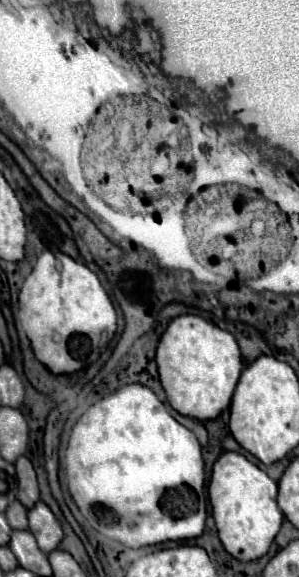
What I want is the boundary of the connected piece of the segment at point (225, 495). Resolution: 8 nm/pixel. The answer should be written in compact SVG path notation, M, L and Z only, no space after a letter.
M223 453L213 465L209 501L219 539L231 557L239 561L253 561L269 551L275 535L281 529L283 513L277 505L277 483L265 471L239 453Z

